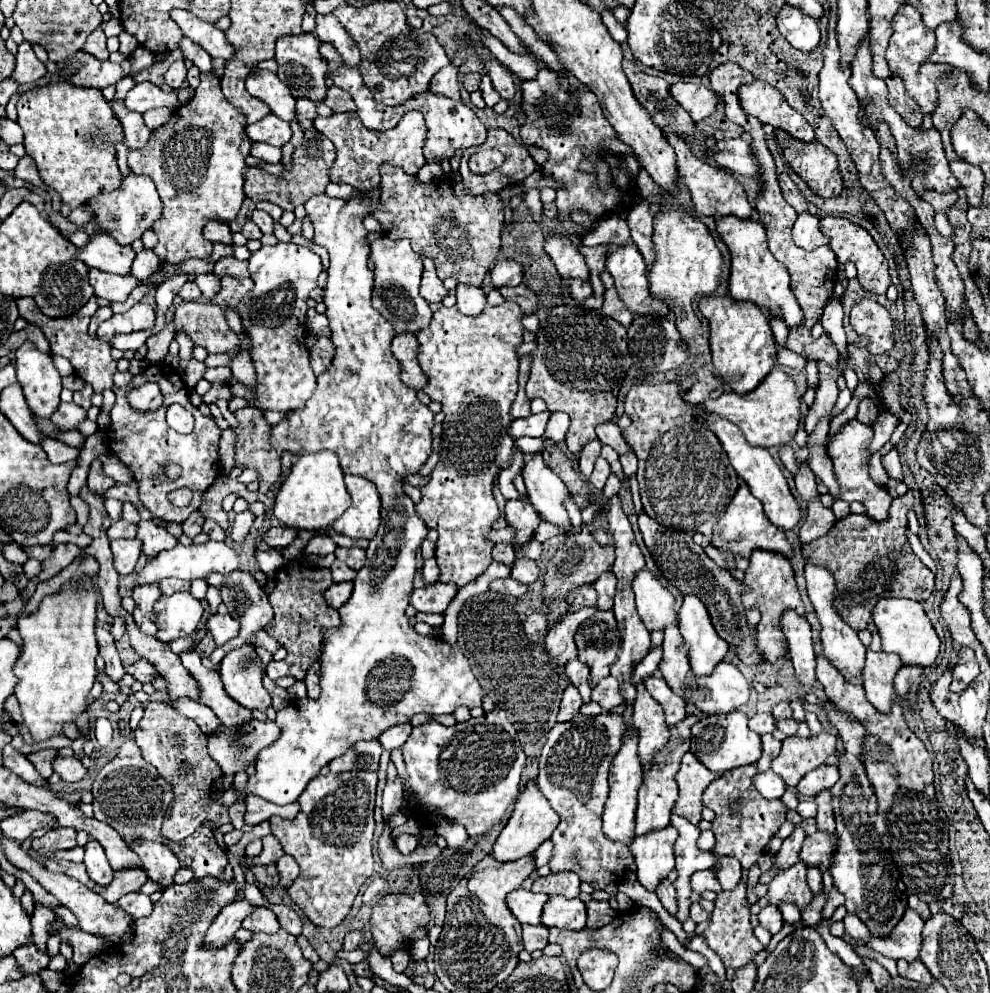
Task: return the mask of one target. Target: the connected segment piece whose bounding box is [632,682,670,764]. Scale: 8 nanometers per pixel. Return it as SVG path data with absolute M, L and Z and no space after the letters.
M640 682L636 686L638 696L634 702L634 714L632 714L632 726L636 732L640 732L640 744L638 744L638 756L640 762L654 764L654 756L670 738L670 726L664 720L662 706L646 692L644 684Z

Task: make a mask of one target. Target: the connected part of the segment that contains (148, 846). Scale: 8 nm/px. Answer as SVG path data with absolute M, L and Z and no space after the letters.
M130 840L128 846L140 856L148 876L154 882L160 882L164 888L172 884L172 878L180 868L180 862L168 846L160 842L148 842L148 840Z

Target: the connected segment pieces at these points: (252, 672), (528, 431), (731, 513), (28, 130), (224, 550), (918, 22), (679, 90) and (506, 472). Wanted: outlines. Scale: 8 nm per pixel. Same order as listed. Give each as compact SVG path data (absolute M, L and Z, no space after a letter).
M244 646L244 648L236 648L232 652L228 652L220 664L220 676L224 682L224 690L228 692L228 696L236 698L236 702L240 702L242 706L254 710L266 710L270 706L270 694L264 690L262 680L262 662L254 650L254 646Z
M548 410L540 412L540 414L532 414L528 418L520 418L520 420L514 420L512 426L508 428L508 434L512 434L512 438L520 438L520 436L542 436L544 430L546 430L546 422L548 422L550 414Z
M740 486L736 496L732 498L726 514L718 520L716 528L714 528L714 546L722 546L722 548L728 548L732 550L734 554L738 556L744 556L744 558L750 558L750 554L754 550L768 550L768 552L774 552L774 554L780 554L788 560L794 558L794 550L790 546L790 542L786 540L784 532L780 528L776 528L764 514L762 510L762 504L758 502L758 498L754 498L748 490L748 486Z
M70 82L44 84L24 92L16 108L18 108L18 124L24 132L26 154L32 156L32 160L36 162L42 182L60 194L62 216L68 216L74 208L82 206L90 198L112 192L120 186L122 176L114 158L114 144L124 140L124 134L118 118L114 116L110 104L104 100L98 88L80 88L72 86Z
M206 542L206 544L190 544L190 546L174 546L168 552L160 552L154 560L150 560L140 572L136 572L136 586L140 584L152 584L160 582L162 578L174 576L174 578L184 578L184 580L196 580L196 578L208 578L214 572L220 574L230 574L232 570L238 568L238 554L224 542Z
M904 2L900 6L900 10L896 12L896 16L892 18L892 38L890 38L890 46L886 50L886 60L890 70L902 78L906 92L920 104L920 108L924 110L924 114L930 114L938 102L938 90L936 84L942 78L948 78L952 72L952 66L948 64L932 64L928 62L930 54L934 52L936 46L936 38L934 38L934 30L928 30L920 18L920 12L914 10L908 2Z
M690 82L672 84L672 96L684 106L684 110L692 116L694 122L702 122L704 118L708 118L720 102L720 96L714 90Z
M520 452L520 454L514 454L510 466L504 468L504 470L500 472L500 476L498 476L498 486L500 486L500 492L502 492L502 496L504 496L506 500L520 498L520 496L518 496L518 490L514 488L514 482L512 482L512 480L522 472L522 466L524 466L524 454L522 454L522 452Z

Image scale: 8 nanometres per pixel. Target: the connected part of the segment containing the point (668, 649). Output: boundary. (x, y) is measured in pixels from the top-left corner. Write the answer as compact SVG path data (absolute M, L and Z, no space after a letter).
M668 626L668 630L664 632L662 648L664 648L664 656L662 656L658 670L662 672L668 686L676 694L686 698L686 680L688 680L688 672L690 672L690 662L686 658L684 640L680 638L678 626Z

